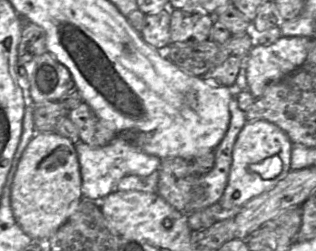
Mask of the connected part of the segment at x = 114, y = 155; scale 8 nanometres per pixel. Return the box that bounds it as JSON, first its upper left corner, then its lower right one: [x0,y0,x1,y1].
[75,138,162,203]

